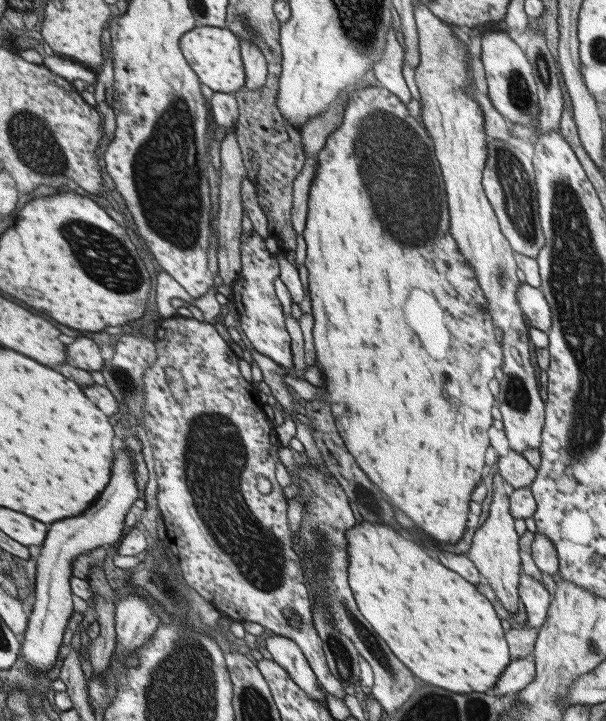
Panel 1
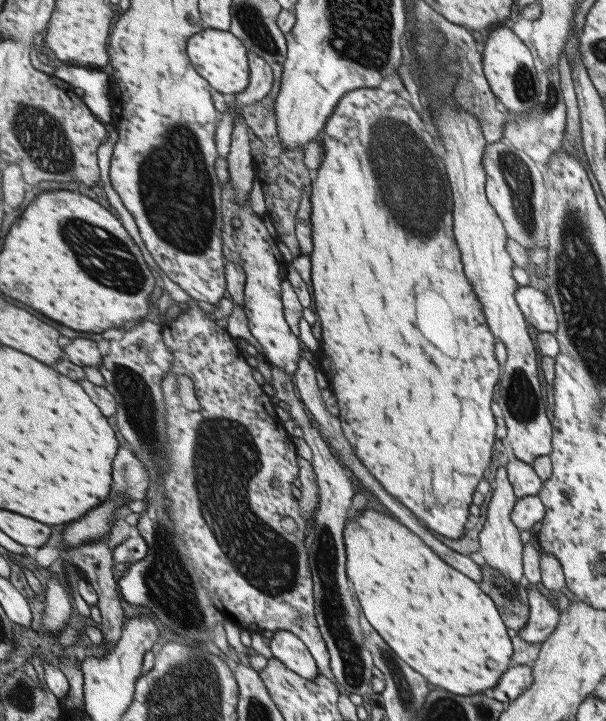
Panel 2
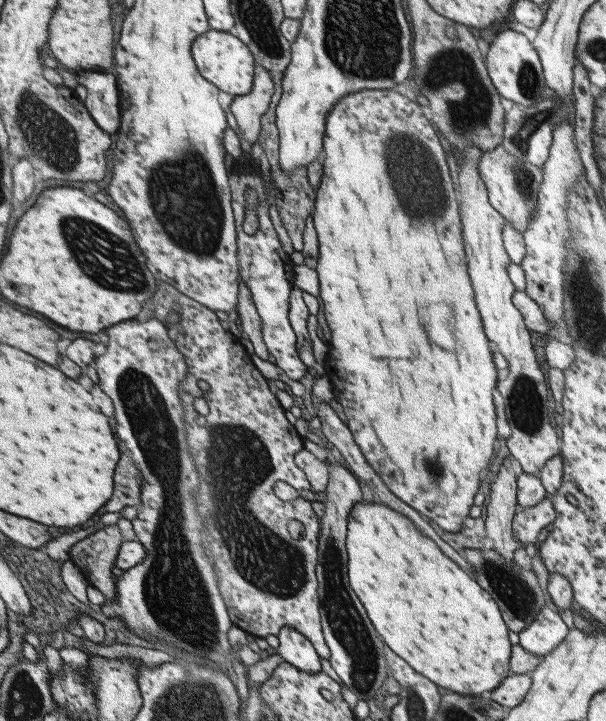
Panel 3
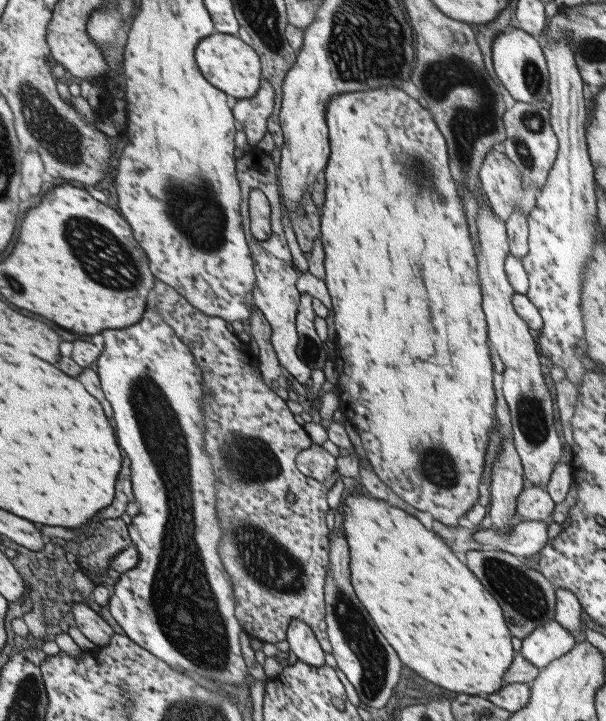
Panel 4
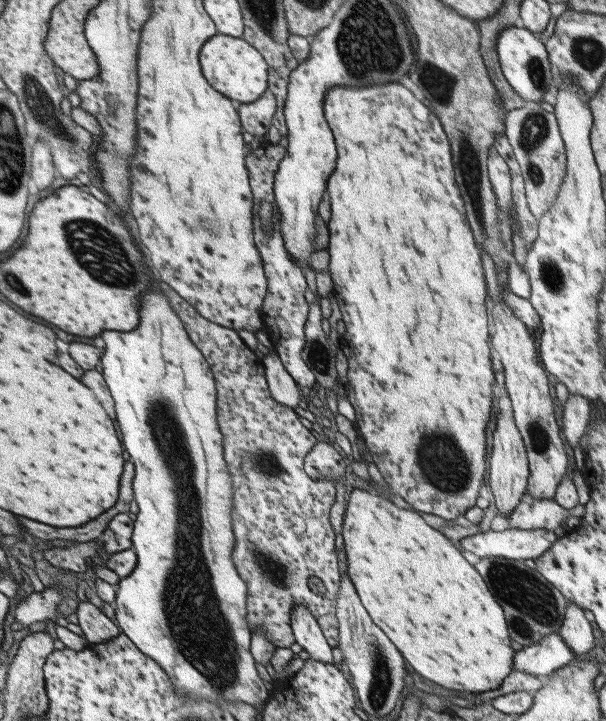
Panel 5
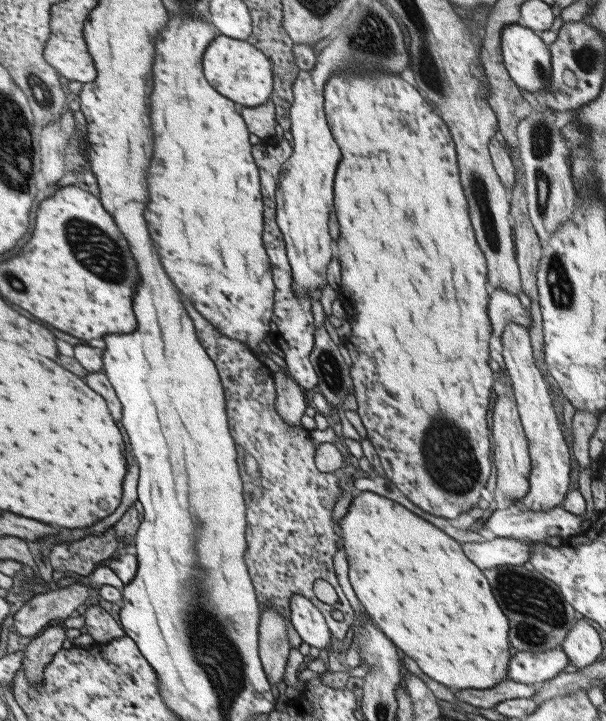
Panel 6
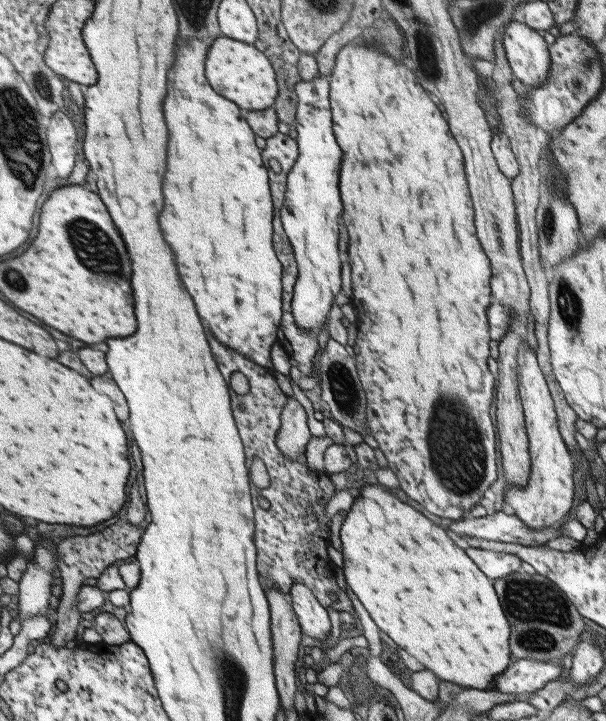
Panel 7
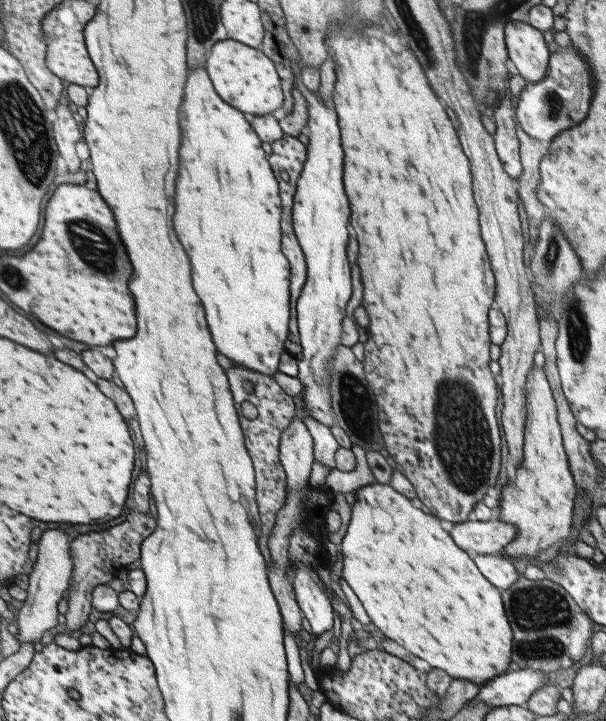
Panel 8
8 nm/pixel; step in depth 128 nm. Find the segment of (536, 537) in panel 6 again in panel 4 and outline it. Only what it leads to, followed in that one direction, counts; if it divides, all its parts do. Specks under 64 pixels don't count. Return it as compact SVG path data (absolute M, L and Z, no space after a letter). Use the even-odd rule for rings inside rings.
M528 484L523 487L517 501L516 520L544 520L549 521L554 503L550 500L545 490L541 487Z

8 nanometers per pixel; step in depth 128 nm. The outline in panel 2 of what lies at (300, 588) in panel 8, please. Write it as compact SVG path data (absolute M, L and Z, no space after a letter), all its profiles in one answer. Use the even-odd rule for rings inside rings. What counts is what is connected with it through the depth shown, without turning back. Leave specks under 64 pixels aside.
M289 630L276 631L267 643L273 656L299 676L303 676L307 680L315 680L320 675L317 660L311 654L307 644Z

